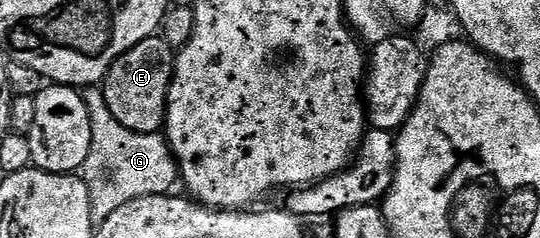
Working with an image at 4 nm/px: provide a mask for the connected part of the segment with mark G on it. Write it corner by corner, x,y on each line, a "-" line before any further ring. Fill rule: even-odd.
87,87
84,95
90,115
90,131
86,160
80,172
90,185
90,205
95,221
106,220
108,214
112,214
112,210
120,210
124,202
145,196
167,195
173,189
170,187
179,183
180,173
165,135
157,132
133,132
128,130
128,126
116,122
116,114
108,110
108,102
101,87

